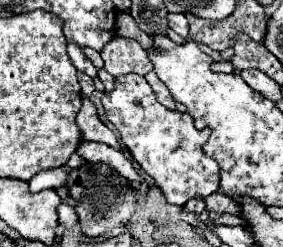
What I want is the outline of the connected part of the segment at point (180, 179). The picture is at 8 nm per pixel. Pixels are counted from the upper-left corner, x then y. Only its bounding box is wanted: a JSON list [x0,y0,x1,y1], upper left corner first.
[102,76,218,206]

